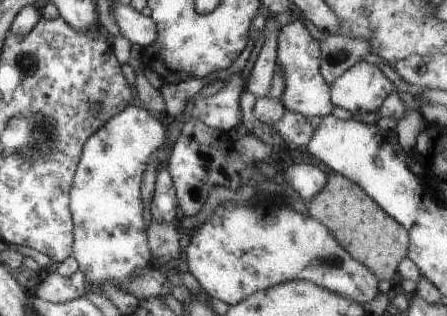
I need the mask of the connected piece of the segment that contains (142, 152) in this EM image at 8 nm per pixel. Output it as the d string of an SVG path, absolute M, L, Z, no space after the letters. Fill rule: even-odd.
M127 105L84 142L71 181L68 206L73 222L71 255L75 258L85 282L101 285L109 280L119 289L129 276L133 276L133 272L160 266L149 252L147 235L143 228L140 184L151 152L164 145L165 133L161 123L147 110Z

